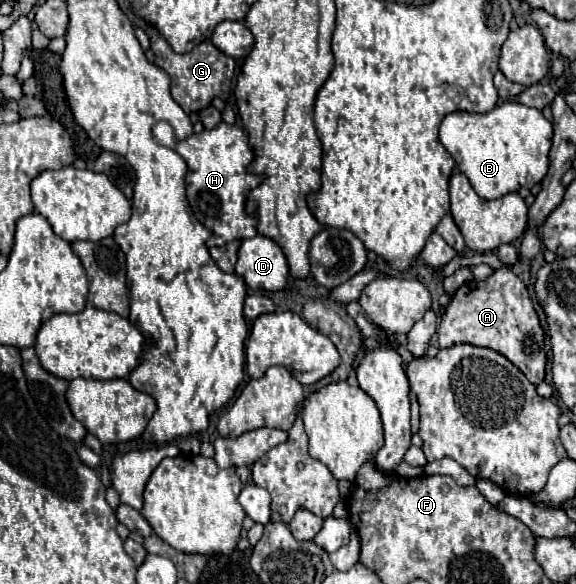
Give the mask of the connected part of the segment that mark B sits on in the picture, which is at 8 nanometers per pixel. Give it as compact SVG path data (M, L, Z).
M504 101L490 109L488 113L470 113L470 111L454 111L448 113L440 123L440 141L454 157L456 167L468 177L474 191L482 199L498 199L506 193L514 193L520 187L532 187L540 183L548 173L548 151L552 147L552 123L542 115L540 109L526 107L518 101Z

